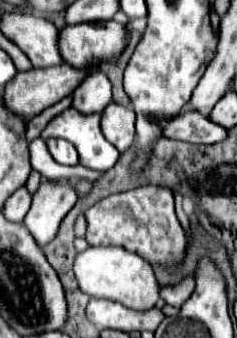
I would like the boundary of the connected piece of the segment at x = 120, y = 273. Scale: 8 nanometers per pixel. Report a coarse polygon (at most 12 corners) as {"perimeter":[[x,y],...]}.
{"perimeter":[[121,247],[77,255],[83,293],[149,311],[153,267]]}

